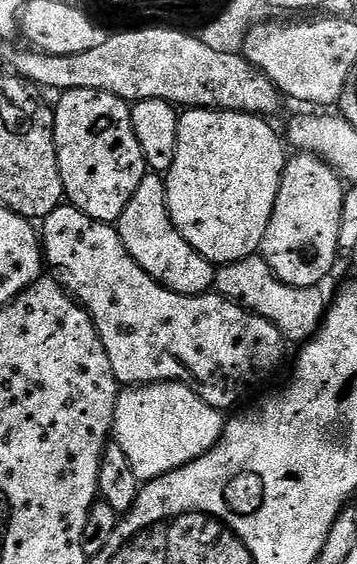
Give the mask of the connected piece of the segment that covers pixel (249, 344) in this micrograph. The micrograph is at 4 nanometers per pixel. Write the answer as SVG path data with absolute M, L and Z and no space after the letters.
M63 205L41 220L40 242L49 270L51 267L55 271L51 272L58 282L92 317L119 384L137 387L147 383L182 383L208 405L227 409L237 405L238 398L249 389L250 382L264 382L281 365L287 340L272 321L250 314L217 293L181 295L161 287L152 276L144 273L144 269L140 269L140 265L136 265L128 249L124 249L117 226L96 221L79 207Z

